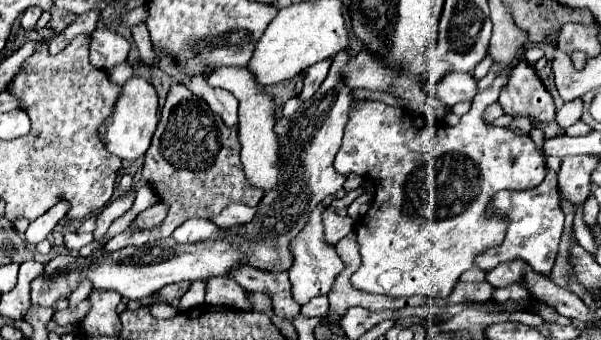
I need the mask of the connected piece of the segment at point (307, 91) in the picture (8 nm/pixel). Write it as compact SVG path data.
M329 58L329 60L321 60L321 64L313 64L313 68L307 70L305 86L303 86L301 94L299 94L301 100L307 100L307 98L311 98L311 96L317 92L317 88L321 86L321 82L325 80L325 76L327 76L327 72L329 72L331 60L333 60L333 58Z

